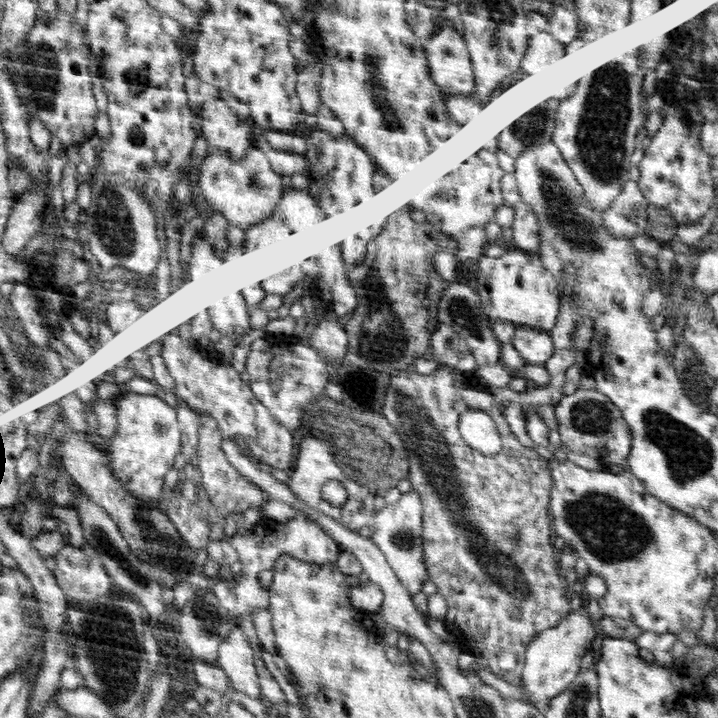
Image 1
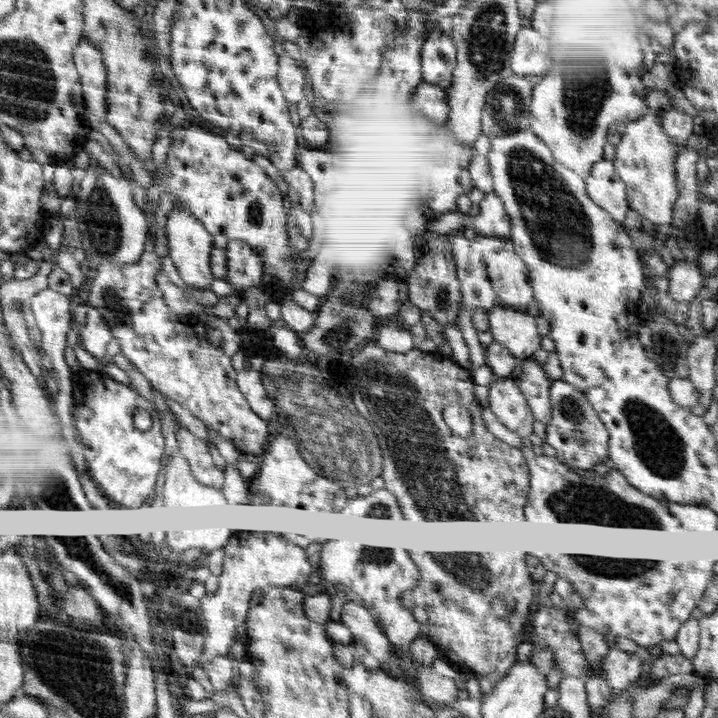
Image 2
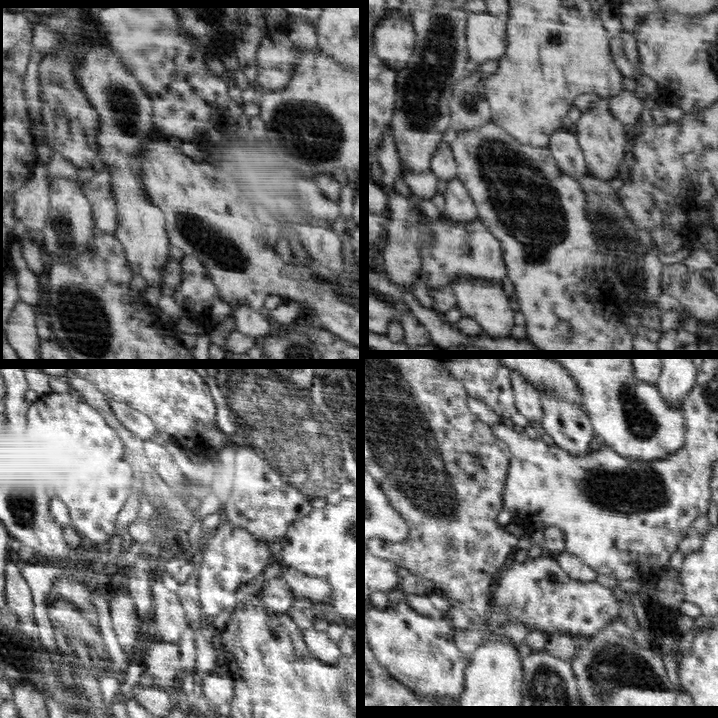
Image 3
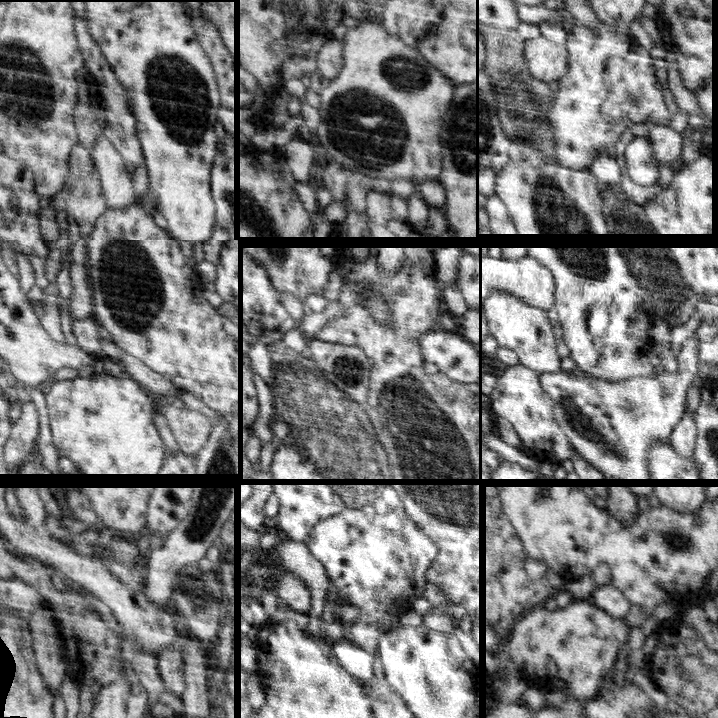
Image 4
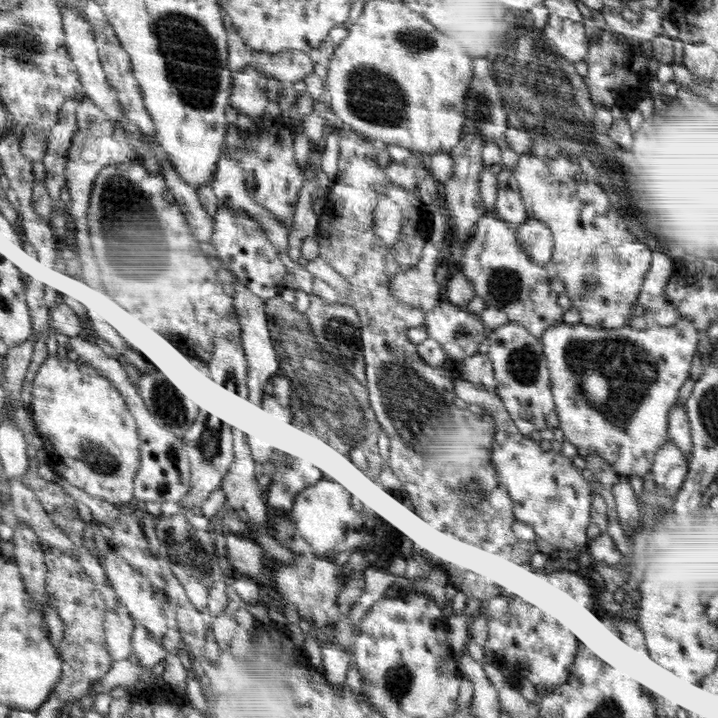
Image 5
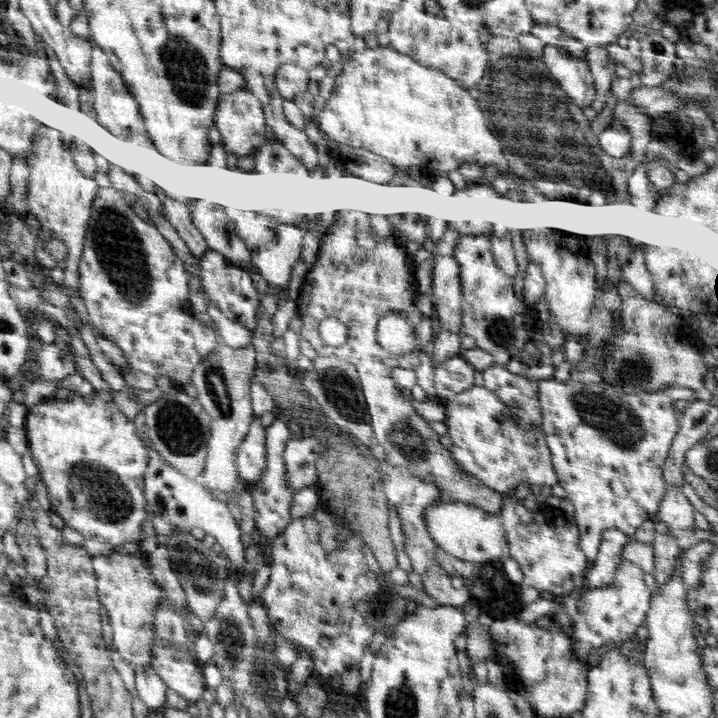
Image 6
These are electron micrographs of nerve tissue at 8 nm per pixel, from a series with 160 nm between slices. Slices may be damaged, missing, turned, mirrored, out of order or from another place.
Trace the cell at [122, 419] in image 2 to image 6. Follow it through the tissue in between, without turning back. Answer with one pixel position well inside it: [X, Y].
[89, 456]

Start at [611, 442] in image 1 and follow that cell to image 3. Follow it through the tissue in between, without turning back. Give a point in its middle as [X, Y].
[567, 423]

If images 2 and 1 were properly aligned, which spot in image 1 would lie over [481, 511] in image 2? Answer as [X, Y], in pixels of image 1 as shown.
[502, 524]

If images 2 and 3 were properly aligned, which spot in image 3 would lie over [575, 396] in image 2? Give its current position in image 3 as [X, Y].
[550, 366]

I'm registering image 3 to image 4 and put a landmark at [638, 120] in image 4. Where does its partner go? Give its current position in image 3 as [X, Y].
[589, 91]

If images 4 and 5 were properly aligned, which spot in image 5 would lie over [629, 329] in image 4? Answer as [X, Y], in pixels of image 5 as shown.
[632, 285]

